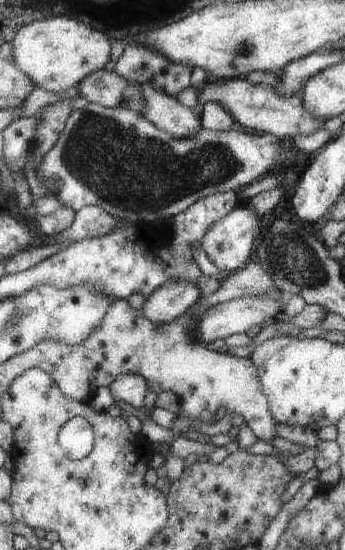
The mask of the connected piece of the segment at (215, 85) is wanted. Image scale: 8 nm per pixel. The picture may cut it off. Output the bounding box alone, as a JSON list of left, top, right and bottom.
[197,77,327,137]

